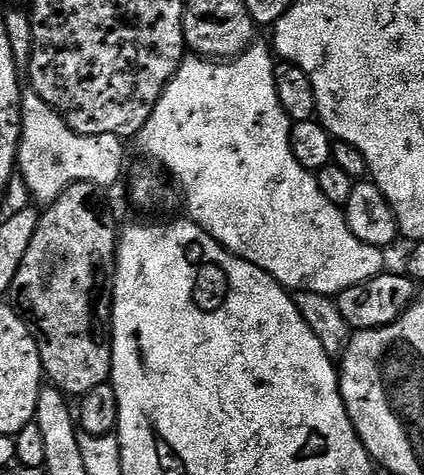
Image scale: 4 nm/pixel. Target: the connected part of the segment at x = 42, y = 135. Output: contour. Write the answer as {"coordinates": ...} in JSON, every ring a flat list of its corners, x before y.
{"coordinates":[[25,88,22,93,22,108,20,110,20,147,16,151,18,173,24,176,24,181,30,188,33,202,44,201,51,203,64,194,72,185,116,185,124,173,124,145,125,142,114,135,82,135,76,133,63,117,47,105,42,98,32,90]]}

